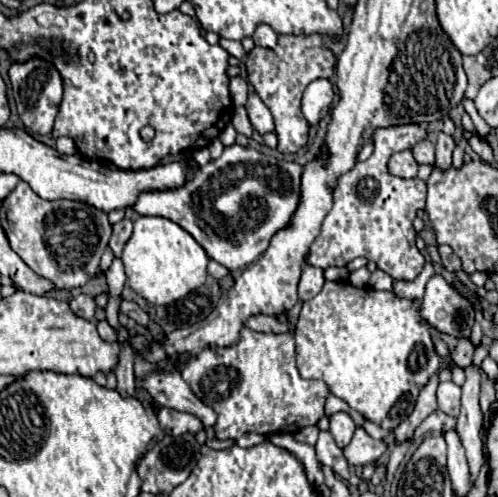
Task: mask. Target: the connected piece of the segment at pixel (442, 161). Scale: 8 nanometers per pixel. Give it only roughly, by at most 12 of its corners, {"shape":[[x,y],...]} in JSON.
{"shape":[[440,132],[436,142],[436,168],[452,166],[456,143]]}

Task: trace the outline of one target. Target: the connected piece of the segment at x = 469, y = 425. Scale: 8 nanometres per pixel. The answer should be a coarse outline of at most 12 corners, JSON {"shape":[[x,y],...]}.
{"shape":[[466,368],[456,432],[476,478],[482,466],[480,368]]}

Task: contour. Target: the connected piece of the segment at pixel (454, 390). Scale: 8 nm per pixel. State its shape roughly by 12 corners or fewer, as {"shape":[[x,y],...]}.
{"shape":[[438,386],[438,408],[448,416],[460,412],[460,386]]}

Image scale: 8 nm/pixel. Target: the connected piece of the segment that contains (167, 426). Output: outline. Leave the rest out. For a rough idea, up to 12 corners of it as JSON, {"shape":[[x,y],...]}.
{"shape":[[160,406],[160,428],[170,436],[204,428],[196,416]]}

